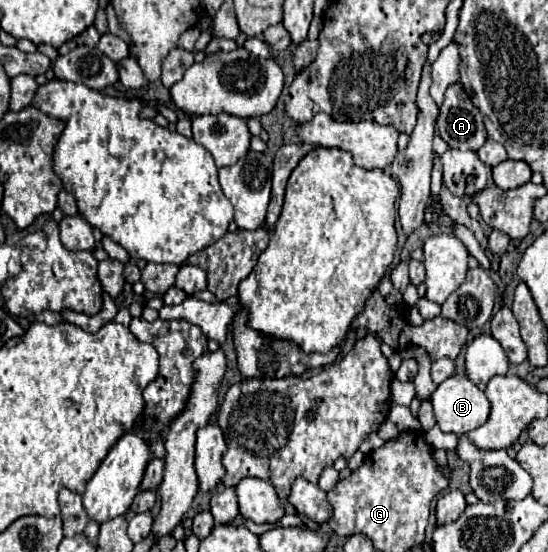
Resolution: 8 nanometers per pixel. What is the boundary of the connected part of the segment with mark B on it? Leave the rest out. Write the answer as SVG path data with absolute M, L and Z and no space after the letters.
M464 373L452 375L432 395L434 417L446 433L470 433L490 417L490 401Z

